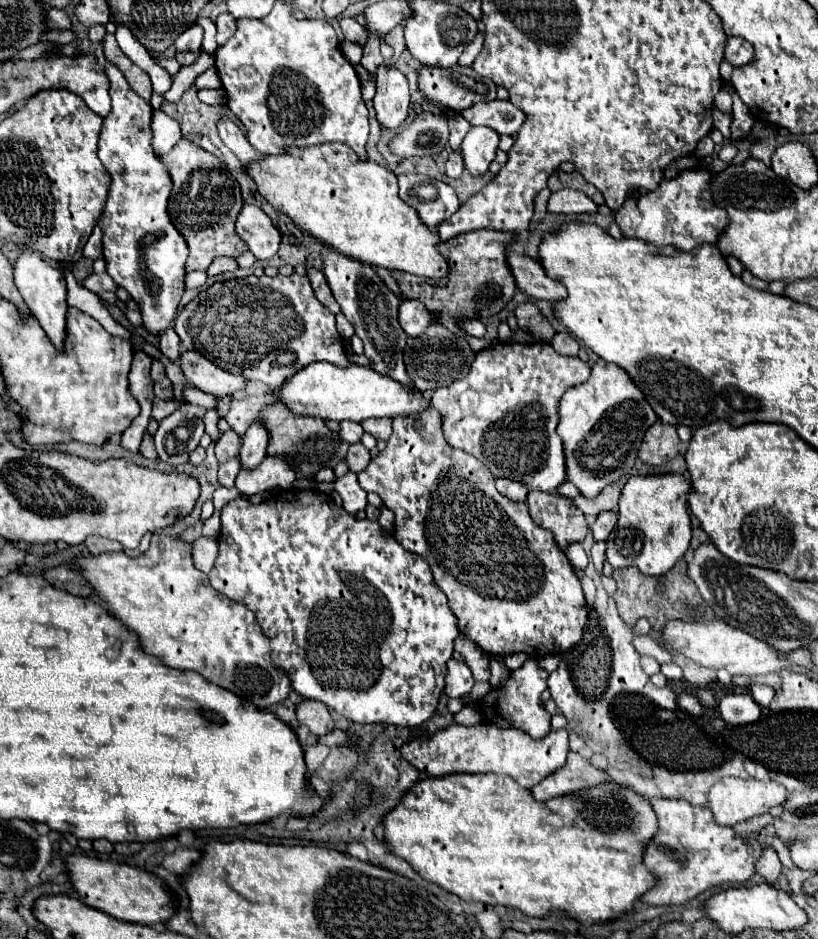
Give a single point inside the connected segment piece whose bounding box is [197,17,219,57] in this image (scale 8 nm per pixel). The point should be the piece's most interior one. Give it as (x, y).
(210, 45)

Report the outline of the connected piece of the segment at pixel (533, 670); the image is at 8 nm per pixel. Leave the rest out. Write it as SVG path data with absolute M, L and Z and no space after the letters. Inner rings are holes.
M529 657L523 663L523 667L519 667L515 673L511 673L509 683L505 687L491 691L483 699L481 709L483 709L485 717L489 721L495 719L495 723L499 723L501 727L517 727L517 729L523 729L531 737L547 735L551 731L551 723L549 723L551 721L551 715L541 705L541 693L547 689L547 677L549 677L549 673L545 669L541 669L535 659Z

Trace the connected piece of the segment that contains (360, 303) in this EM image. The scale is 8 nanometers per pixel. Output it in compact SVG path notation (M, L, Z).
M329 245L323 247L321 259L323 259L323 275L329 283L329 289L337 299L337 303L341 305L343 315L355 327L355 333L363 339L365 355L371 359L371 369L375 369L377 373L387 373L387 377L395 377L397 381L411 385L411 379L403 363L403 349L407 343L407 335L397 321L401 299L383 283L373 265L343 255Z

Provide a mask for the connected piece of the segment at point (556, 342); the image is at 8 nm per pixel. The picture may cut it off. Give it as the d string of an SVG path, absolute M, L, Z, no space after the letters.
M565 331L553 335L551 345L553 345L553 349L555 349L557 353L561 353L561 355L577 355L577 353L579 353L579 343L577 343L577 339L575 339L571 333L565 333Z

